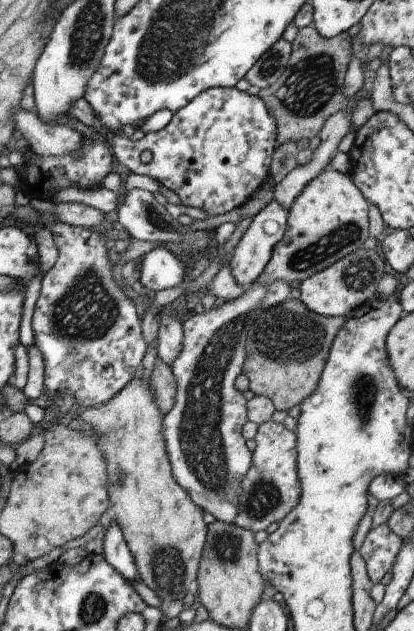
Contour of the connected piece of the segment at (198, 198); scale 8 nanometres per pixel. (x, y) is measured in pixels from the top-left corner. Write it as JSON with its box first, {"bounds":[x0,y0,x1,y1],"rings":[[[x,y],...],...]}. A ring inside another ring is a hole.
{"bounds":[107,88,276,216],"rings":[[[209,88],[172,113],[169,123],[139,140],[113,136],[107,139],[112,154],[130,173],[147,175],[179,197],[185,206],[198,207],[211,216],[227,213],[245,203],[256,189],[262,187],[269,172],[271,153],[276,147],[276,123],[259,96],[232,88]]]}

